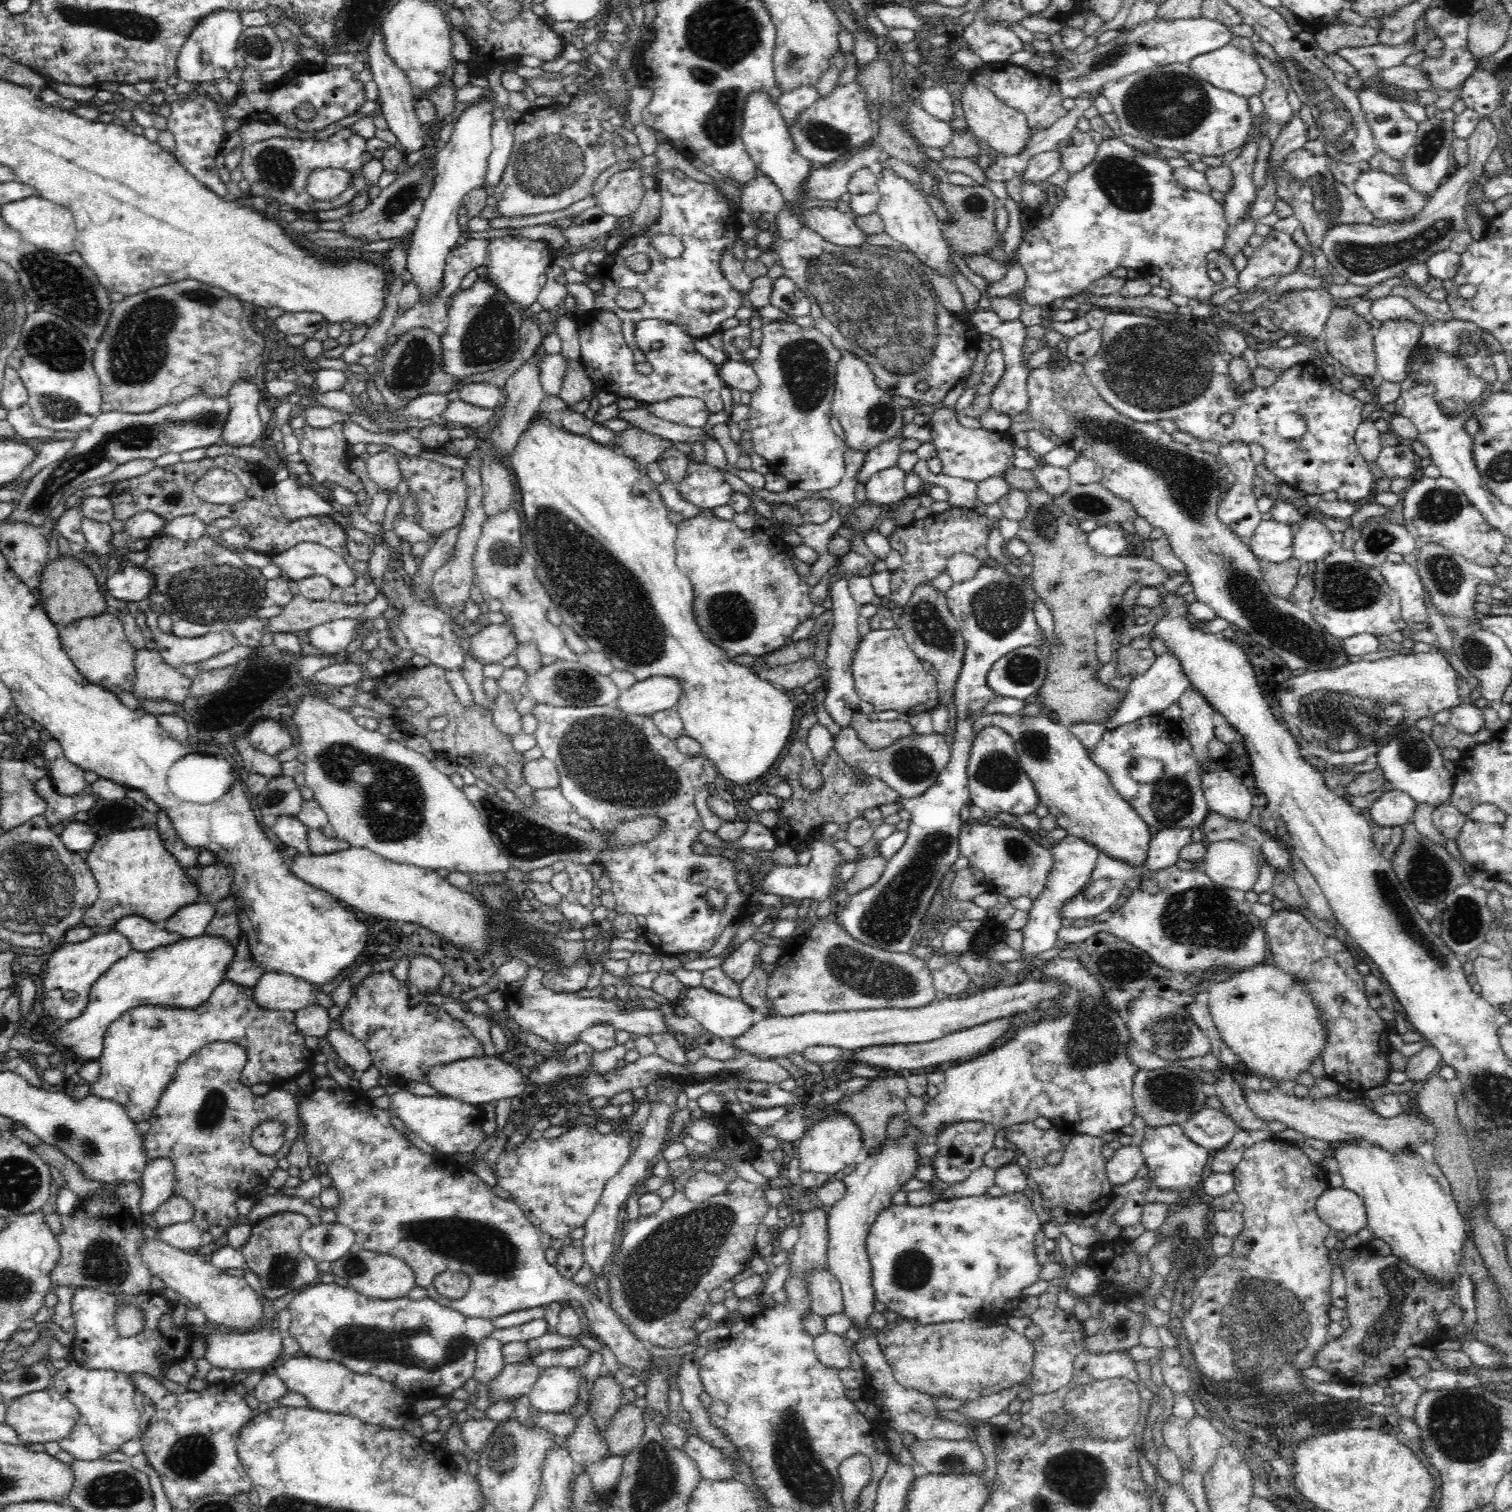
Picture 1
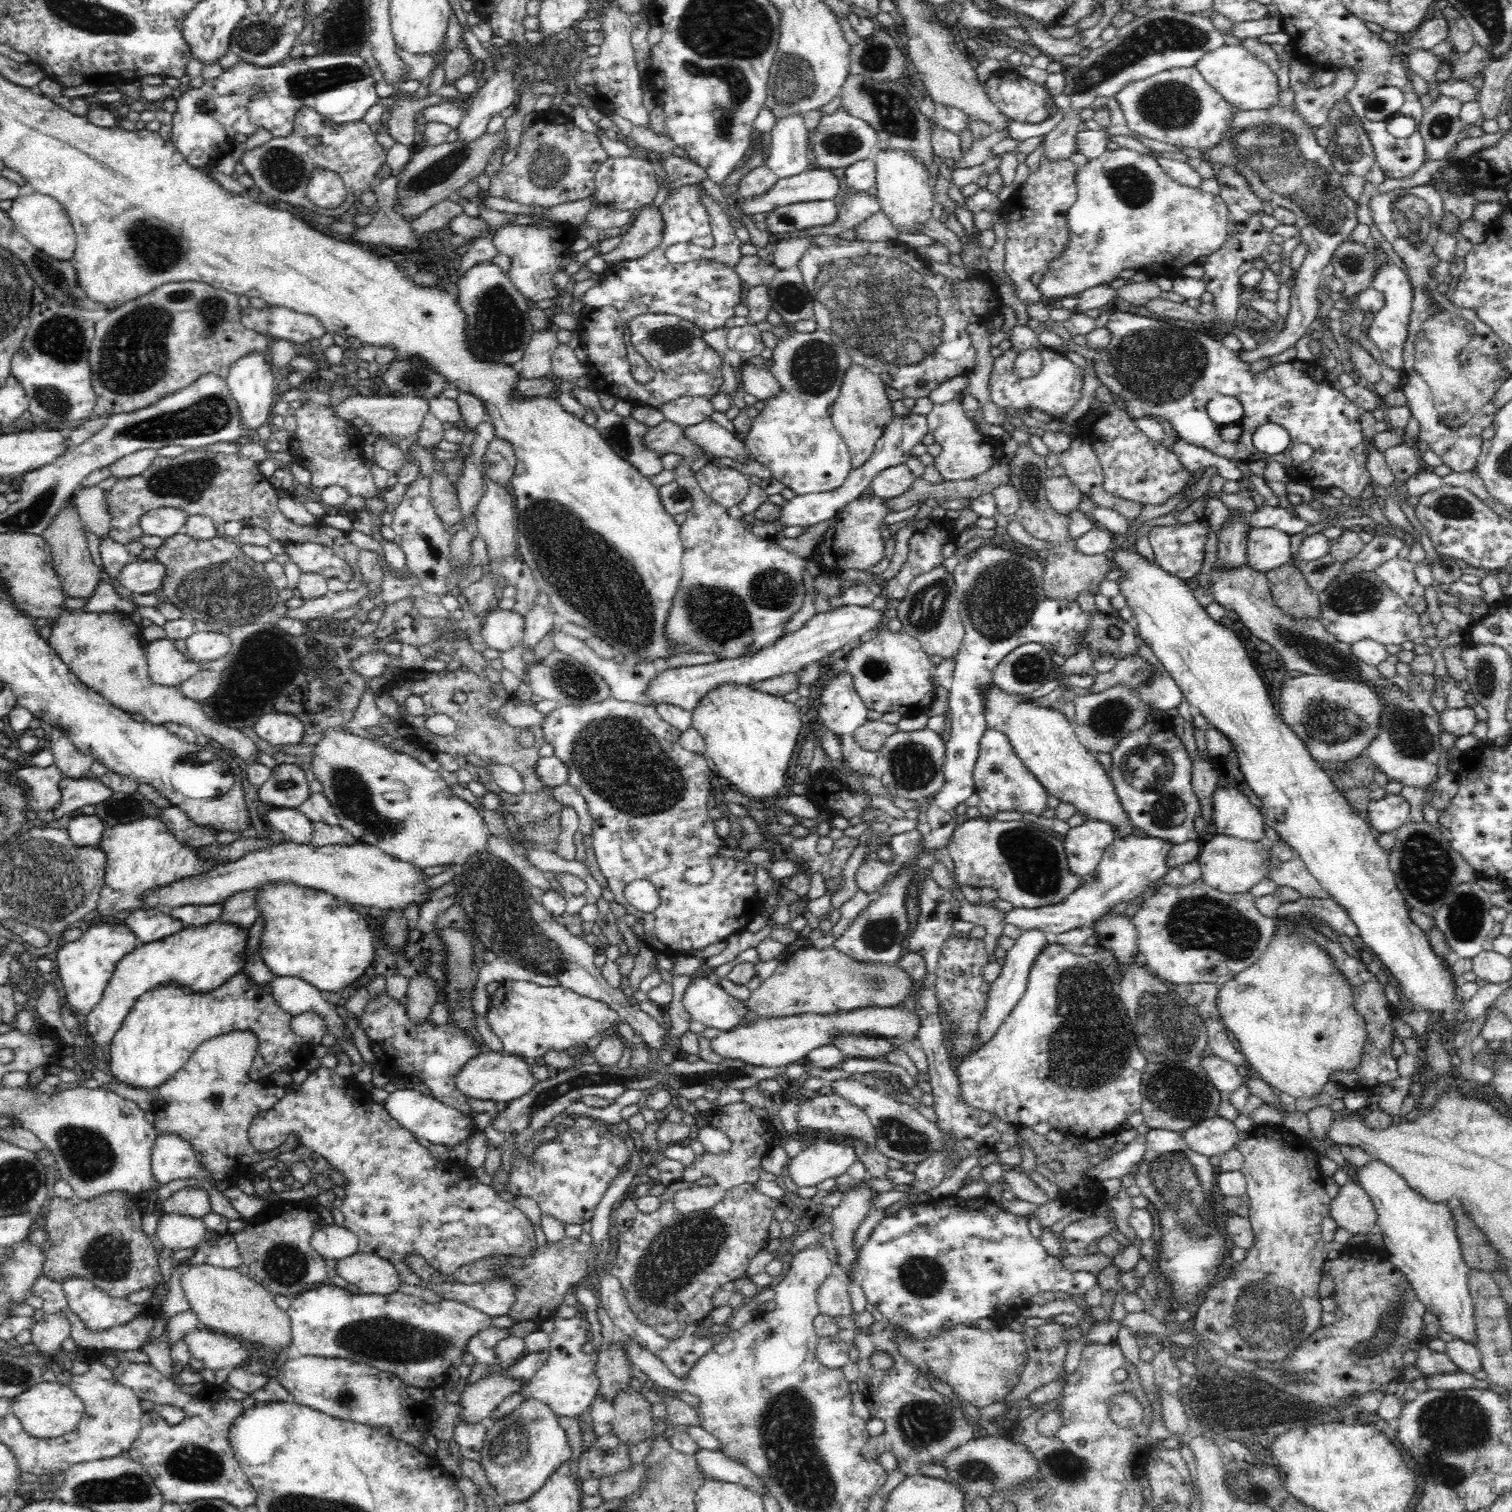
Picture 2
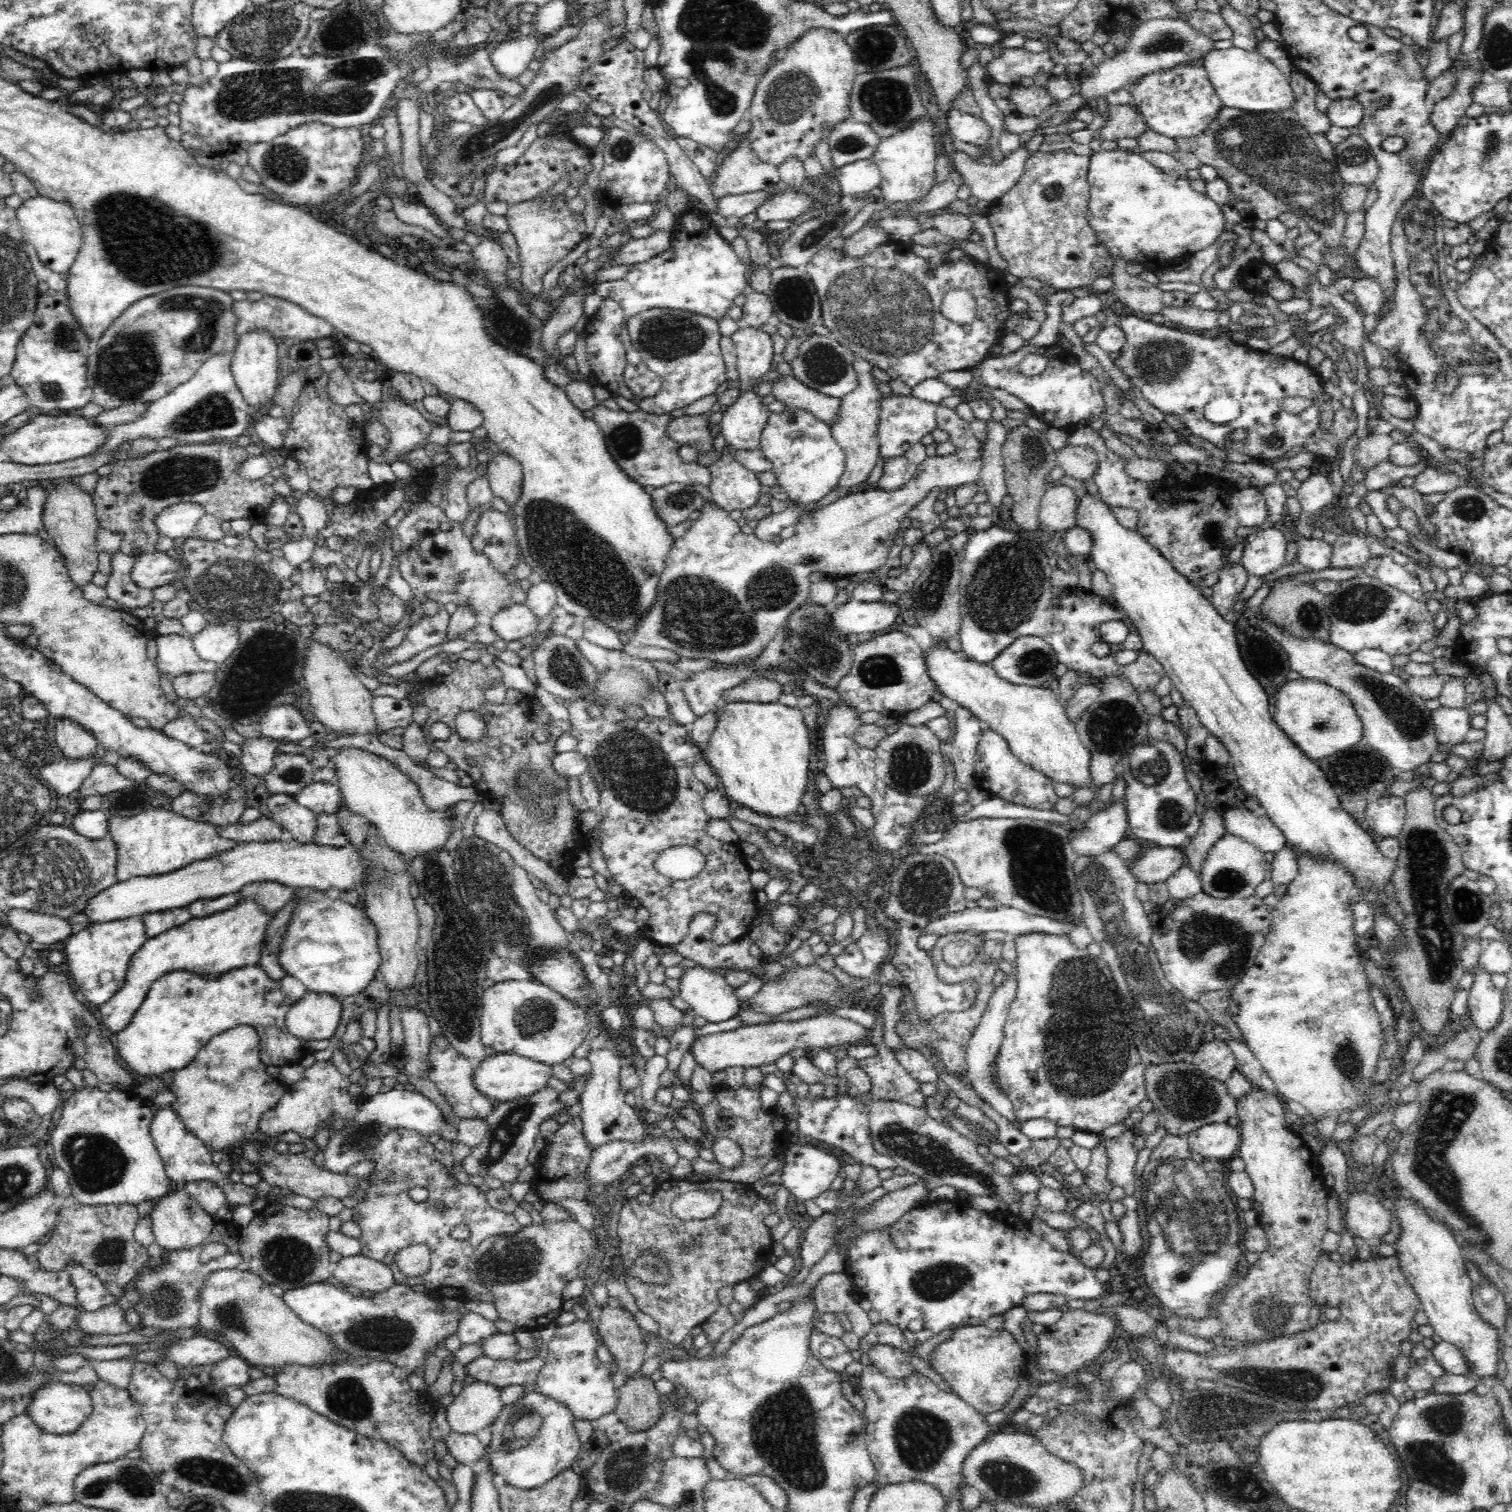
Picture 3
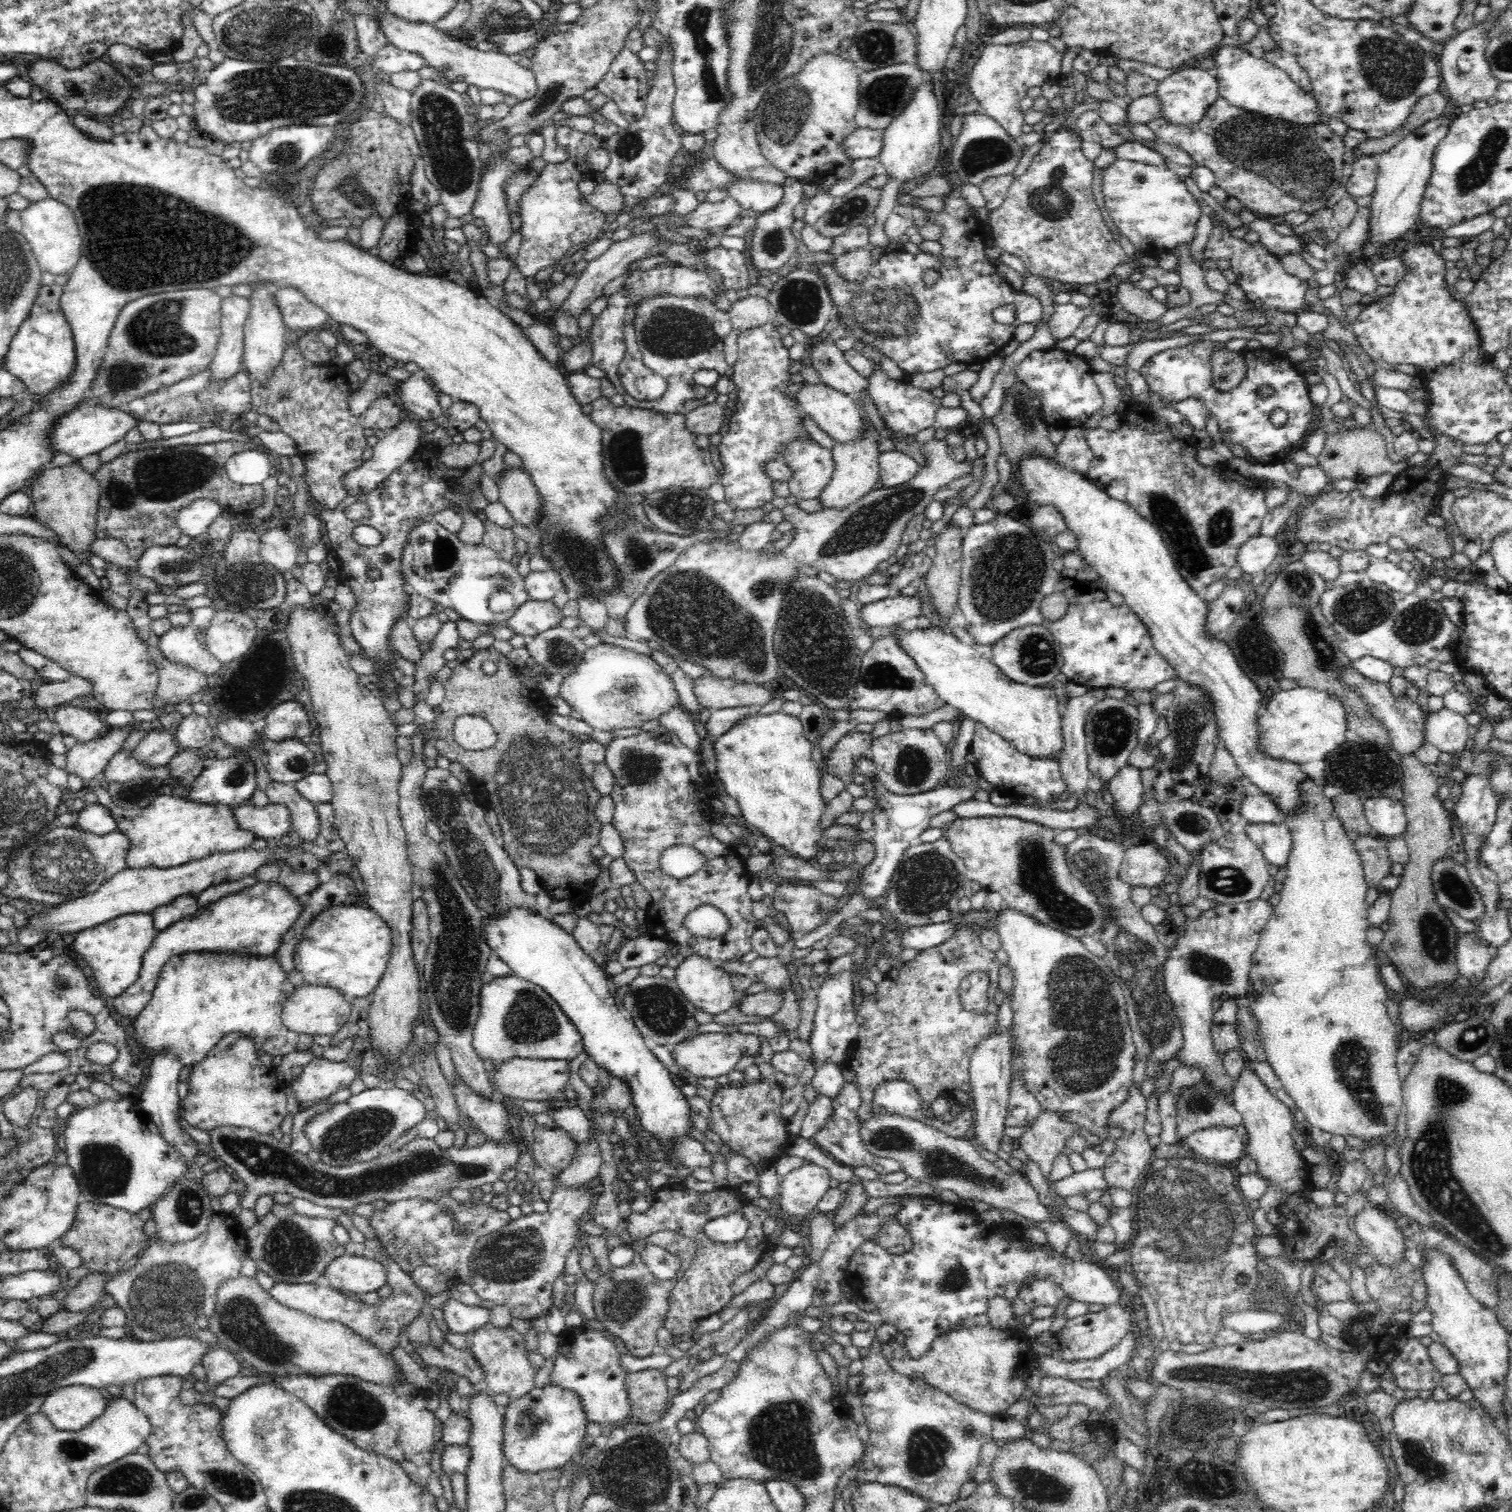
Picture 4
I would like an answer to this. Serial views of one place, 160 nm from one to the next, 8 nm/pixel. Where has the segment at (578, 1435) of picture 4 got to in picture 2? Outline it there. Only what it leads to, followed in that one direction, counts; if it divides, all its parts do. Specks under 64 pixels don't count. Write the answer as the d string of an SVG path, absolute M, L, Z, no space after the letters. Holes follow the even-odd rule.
M530 1398L524 1399L510 1414L488 1423L479 1463L500 1498L512 1503L526 1501L556 1468L573 1457L566 1431L558 1418L548 1405Z

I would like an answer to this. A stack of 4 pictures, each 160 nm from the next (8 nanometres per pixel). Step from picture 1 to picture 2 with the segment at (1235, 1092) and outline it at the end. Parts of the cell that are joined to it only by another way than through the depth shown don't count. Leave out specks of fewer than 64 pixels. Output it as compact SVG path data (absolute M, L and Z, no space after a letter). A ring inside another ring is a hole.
M1216 1053L1196 1059L1201 1067L1208 1073L1222 1098L1228 1099L1229 1094L1236 1090L1242 1083L1242 1076L1236 1070L1234 1063L1218 1057Z

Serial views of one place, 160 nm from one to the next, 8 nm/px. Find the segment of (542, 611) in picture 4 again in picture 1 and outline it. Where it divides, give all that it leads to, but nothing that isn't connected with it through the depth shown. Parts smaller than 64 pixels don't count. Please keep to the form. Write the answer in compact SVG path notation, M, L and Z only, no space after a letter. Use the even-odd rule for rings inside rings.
M488 623L478 634L471 636L471 648L468 651L483 664L502 662L502 660L519 648L512 629L506 623Z

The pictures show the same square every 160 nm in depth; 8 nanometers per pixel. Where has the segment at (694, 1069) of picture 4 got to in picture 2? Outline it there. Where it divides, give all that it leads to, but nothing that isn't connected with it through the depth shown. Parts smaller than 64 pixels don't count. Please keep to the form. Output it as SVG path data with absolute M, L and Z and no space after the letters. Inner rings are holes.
M904 1006L898 1007L876 1007L856 1009L854 1011L832 1013L832 1014L798 1014L789 1017L759 1017L757 1021L747 1025L738 1025L728 1032L718 1032L717 1036L710 1040L710 1046L718 1056L730 1058L732 1060L741 1060L748 1064L756 1066L765 1066L766 1068L785 1067L792 1062L805 1062L808 1054L812 1050L824 1045L837 1046L844 1055L856 1058L873 1058L884 1060L885 1054L890 1050L896 1049L886 1041L887 1037L902 1038L902 1040L911 1040L919 1033L919 1019L912 1008Z

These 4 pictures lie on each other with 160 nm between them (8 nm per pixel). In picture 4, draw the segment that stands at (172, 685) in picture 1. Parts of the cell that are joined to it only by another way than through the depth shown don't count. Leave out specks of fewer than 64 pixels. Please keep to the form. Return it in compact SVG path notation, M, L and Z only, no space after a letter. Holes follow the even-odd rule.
M172 627L159 640L161 653L169 661L214 676L223 664L204 648L201 636L192 627Z

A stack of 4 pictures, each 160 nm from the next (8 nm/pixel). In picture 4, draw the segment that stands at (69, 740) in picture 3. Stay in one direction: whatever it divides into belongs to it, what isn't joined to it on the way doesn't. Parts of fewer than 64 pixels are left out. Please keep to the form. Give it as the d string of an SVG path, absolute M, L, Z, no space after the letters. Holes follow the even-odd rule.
M68 703L56 708L54 713L54 719L61 732L68 736L74 736L78 743L85 743L100 737L102 726L105 725L94 709L80 707L80 705Z

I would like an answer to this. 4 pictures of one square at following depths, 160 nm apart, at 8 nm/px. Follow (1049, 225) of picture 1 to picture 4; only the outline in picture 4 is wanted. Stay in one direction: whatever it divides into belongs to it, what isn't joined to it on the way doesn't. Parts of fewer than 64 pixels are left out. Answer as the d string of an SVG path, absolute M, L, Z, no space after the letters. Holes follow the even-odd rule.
M1116 160L1102 171L1105 207L1118 232L1131 240L1136 252L1156 259L1180 244L1191 244L1196 234L1195 224L1204 213L1174 171L1164 165L1152 166L1128 160Z

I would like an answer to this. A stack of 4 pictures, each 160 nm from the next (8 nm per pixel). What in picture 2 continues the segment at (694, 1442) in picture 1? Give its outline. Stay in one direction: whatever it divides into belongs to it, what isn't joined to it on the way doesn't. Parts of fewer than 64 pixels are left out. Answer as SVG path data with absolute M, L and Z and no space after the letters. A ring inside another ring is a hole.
M699 1449L695 1458L707 1478L720 1482L733 1482L747 1487L748 1490L753 1490L759 1495L770 1493L768 1487L764 1485L764 1481L760 1480L760 1477L756 1476L748 1467L726 1457L719 1451Z

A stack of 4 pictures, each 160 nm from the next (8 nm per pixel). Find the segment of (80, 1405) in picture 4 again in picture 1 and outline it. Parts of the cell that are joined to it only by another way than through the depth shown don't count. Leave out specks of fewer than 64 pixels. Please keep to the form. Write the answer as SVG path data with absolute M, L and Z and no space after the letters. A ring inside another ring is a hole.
M52 1386L40 1392L26 1394L20 1398L11 1399L5 1414L5 1421L14 1429L23 1444L38 1445L52 1440L62 1440L72 1432L79 1419L80 1411Z

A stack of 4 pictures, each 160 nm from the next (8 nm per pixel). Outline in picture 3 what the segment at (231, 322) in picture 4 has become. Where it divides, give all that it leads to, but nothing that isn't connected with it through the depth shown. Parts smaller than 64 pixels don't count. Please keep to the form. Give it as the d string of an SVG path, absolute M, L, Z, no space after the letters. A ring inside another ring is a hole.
M264 296L259 301L248 299L236 301L232 305L232 312L237 321L235 333L240 337L248 331L268 331L274 338L292 338L295 342L334 336L335 330L323 318L311 315L308 311L292 304L290 301L280 300L278 297ZM216 354L197 370L185 384L172 390L170 394L146 406L145 414L135 422L120 424L109 430L106 439L92 452L116 452L126 440L138 438L172 438L177 444L197 445L208 443L235 442L245 435L249 428L248 404L237 389L232 373L232 355Z

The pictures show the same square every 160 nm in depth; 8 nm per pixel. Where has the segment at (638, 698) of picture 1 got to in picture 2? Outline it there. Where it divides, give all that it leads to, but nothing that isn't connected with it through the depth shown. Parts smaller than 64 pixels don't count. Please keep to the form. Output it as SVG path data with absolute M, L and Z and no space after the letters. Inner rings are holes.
M846 605L834 607L823 613L816 613L800 630L784 635L769 648L758 652L731 659L720 659L710 664L696 666L680 666L660 670L657 678L650 682L646 697L652 701L652 706L668 703L675 704L681 709L692 712L704 694L721 683L754 684L755 682L772 678L780 674L798 672L810 662L824 662L834 650L838 650L859 640L870 631L876 632L885 621L882 618L883 610L873 607Z

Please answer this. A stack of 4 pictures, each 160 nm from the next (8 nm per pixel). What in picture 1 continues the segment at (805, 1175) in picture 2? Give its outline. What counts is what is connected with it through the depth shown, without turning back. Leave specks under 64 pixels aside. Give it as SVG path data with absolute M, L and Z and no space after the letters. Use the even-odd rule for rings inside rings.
M834 1113L832 1116L809 1125L804 1135L800 1137L799 1169L808 1172L825 1172L831 1177L840 1172L847 1164L863 1162L867 1152L863 1147L860 1127L852 1117L844 1113Z

